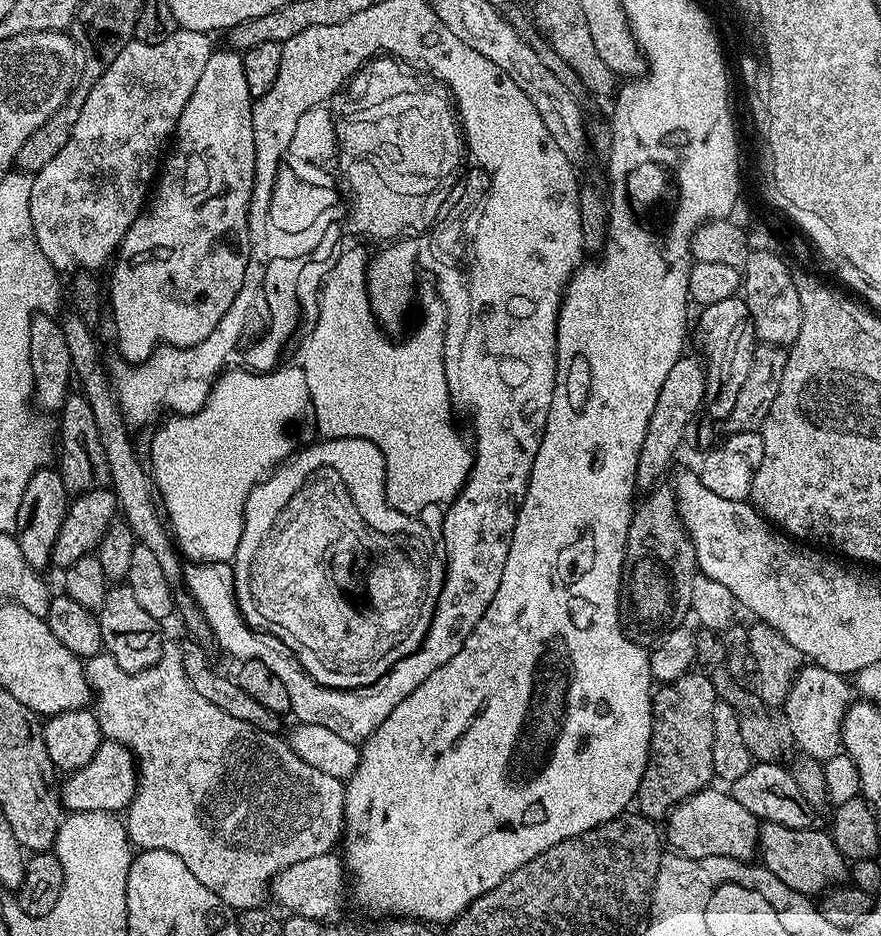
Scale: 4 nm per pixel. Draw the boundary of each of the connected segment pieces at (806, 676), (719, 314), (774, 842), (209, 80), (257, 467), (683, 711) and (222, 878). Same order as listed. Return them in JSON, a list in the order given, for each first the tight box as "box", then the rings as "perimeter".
[{"box":[782,663,854,762],"perimeter":[[[809,663],[796,673],[782,712],[790,722],[795,747],[803,755],[823,762],[834,758],[842,750],[844,715],[854,700],[849,681],[847,684],[844,680],[847,679],[841,673],[819,668],[814,663]]]},{"box":[694,295,757,422],"perimeter":[[[739,295],[722,298],[722,302],[703,305],[699,309],[700,317],[694,320],[694,336],[699,355],[704,361],[704,372],[707,374],[704,404],[707,415],[717,422],[727,421],[730,410],[734,410],[734,401],[750,366],[757,346],[754,322],[750,318],[748,304]]]},{"box":[758,822,850,898],"perimeter":[[[767,822],[760,824],[758,856],[763,867],[774,874],[790,890],[800,892],[805,898],[816,898],[839,885],[849,875],[850,868],[845,856],[827,831],[816,832],[815,827],[791,828]]]},{"box":[111,50,257,362],"perimeter":[[[235,50],[223,51],[213,51],[210,62],[206,62],[202,78],[198,78],[198,86],[194,94],[190,94],[190,102],[186,102],[186,110],[182,110],[176,123],[172,153],[163,157],[154,191],[140,217],[124,235],[111,265],[116,344],[128,362],[139,361],[140,347],[151,349],[152,340],[156,346],[192,348],[211,337],[212,328],[221,327],[222,314],[227,313],[229,304],[234,302],[238,289],[244,284],[244,226],[246,211],[252,205],[252,187],[257,173],[252,126],[254,98],[250,86],[246,86],[243,55]]]},{"box":[150,372,304,564],"perimeter":[[[281,372],[275,376],[224,376],[220,388],[216,388],[212,400],[208,400],[208,408],[204,408],[200,416],[192,416],[192,420],[172,420],[164,432],[151,433],[150,472],[154,477],[154,488],[162,501],[175,543],[185,557],[188,555],[189,561],[201,564],[231,561],[242,538],[246,498],[270,469],[292,455],[294,436],[290,422],[298,418],[304,400],[304,376],[300,372]]]},{"box":[635,670,718,821],"perimeter":[[[699,670],[655,689],[652,697],[652,745],[648,747],[648,765],[635,798],[641,816],[663,821],[682,801],[713,783],[713,713],[717,701],[718,688],[716,692],[711,678],[703,676]]]},{"box":[86,643,345,910],"perimeter":[[[165,643],[160,650],[160,657],[154,666],[141,672],[127,672],[114,662],[114,658],[107,654],[97,654],[87,661],[86,671],[88,682],[94,693],[94,711],[96,721],[100,727],[100,735],[105,740],[116,740],[120,744],[127,744],[138,769],[138,783],[132,799],[127,801],[128,820],[126,831],[128,839],[137,849],[170,850],[170,854],[178,854],[182,862],[186,862],[186,870],[206,886],[206,890],[214,890],[218,898],[227,904],[229,909],[243,910],[245,908],[259,908],[265,903],[270,892],[270,885],[282,870],[294,866],[294,862],[306,862],[306,858],[318,858],[322,854],[332,852],[337,847],[344,829],[344,789],[345,781],[330,778],[330,774],[322,774],[322,770],[314,770],[314,766],[302,762],[298,754],[294,754],[285,739],[275,732],[263,732],[250,722],[242,722],[242,718],[233,718],[226,714],[226,710],[218,710],[190,686],[190,678],[186,678],[186,670],[182,666],[181,645]]]}]

